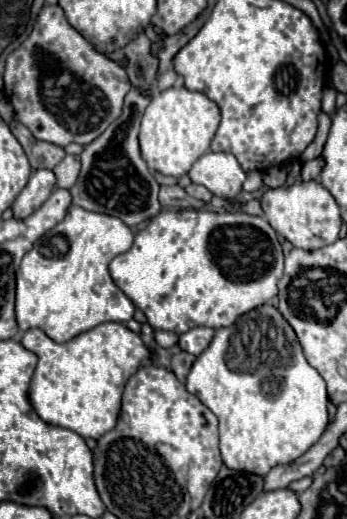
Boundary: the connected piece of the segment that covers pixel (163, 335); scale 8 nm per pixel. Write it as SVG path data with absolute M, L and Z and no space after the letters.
M155 331L155 341L157 341L159 347L169 349L169 347L173 347L177 343L177 335L171 333L171 331Z

